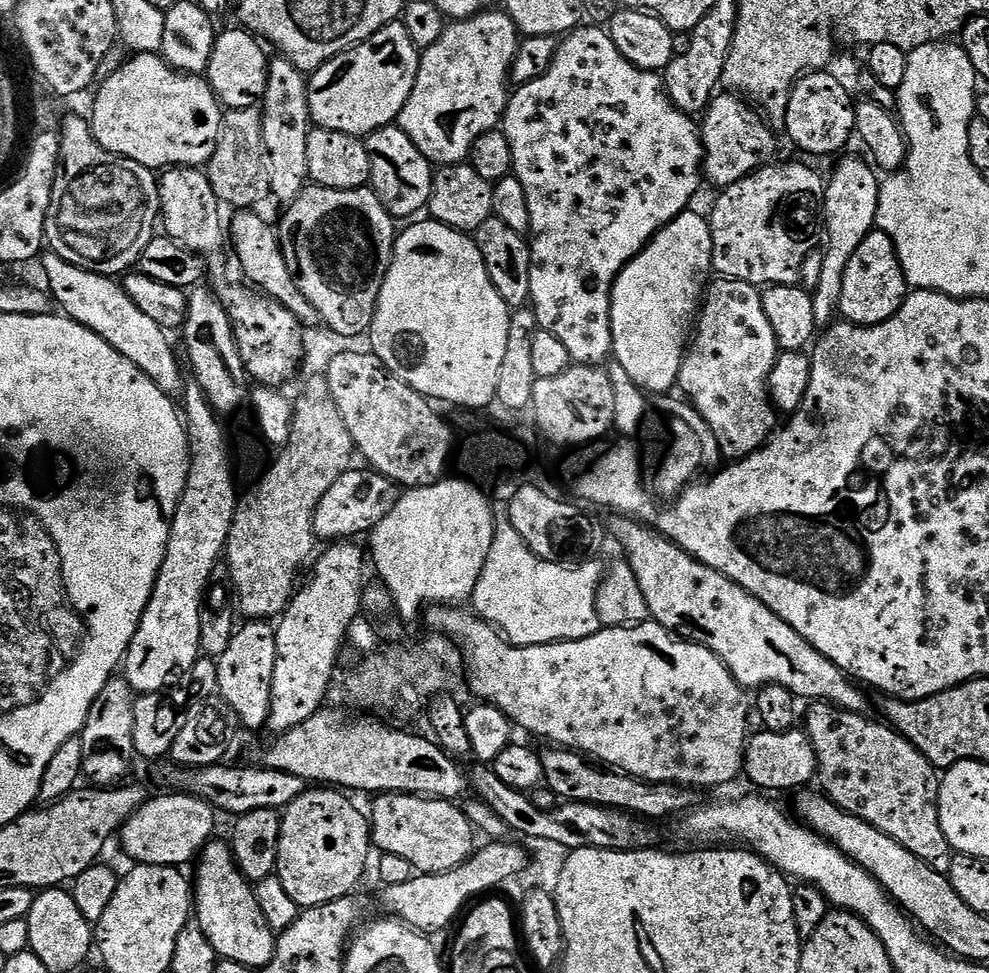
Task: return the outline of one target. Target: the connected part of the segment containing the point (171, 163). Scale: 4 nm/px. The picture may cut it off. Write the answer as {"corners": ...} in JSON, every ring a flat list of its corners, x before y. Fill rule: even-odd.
{"corners":[[142,52,125,59,124,65,114,70,110,78,100,80,95,92,96,101,92,104,90,123,94,138,107,152,124,156,153,170,200,168,207,165,216,152,226,112,203,75,177,71,162,55]]}

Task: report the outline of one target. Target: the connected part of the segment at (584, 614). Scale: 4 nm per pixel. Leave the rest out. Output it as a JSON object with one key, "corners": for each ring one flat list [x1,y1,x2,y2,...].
{"corners":[[507,507,495,509,496,537,489,557,478,578,477,588,470,597,471,607,481,619,495,626,510,643,517,646,534,644,557,644,559,640,577,640,599,632,602,625,599,620,596,595,602,579,600,560,593,558,583,562,555,564,555,559,537,556,528,544,514,530]]}

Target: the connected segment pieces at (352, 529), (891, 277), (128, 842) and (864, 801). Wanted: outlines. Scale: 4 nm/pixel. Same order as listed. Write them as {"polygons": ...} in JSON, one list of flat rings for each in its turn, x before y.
{"polygons":[[[351,468,343,473,320,500,313,519,317,537,332,542,354,538,357,537,356,534,365,535,397,504,400,497,399,487,380,472,372,468,365,469]],[[873,230,864,239,862,246,854,250,854,258,846,266,846,274,842,282,842,294,838,312,845,321,854,324,880,324,883,320,888,320,894,313,904,305,904,300,910,295,910,285,907,277,904,276,903,266,900,264,899,254,896,252,896,243,884,232]],[[187,794,153,795,127,820,122,829,124,852,136,864,191,865,217,835,216,812,207,800]],[[816,702,809,708,812,709,808,712,806,731,816,750,818,776,821,781,824,779,823,787,827,795,848,812,863,817,902,842,908,850,933,868,947,873,954,853,940,825,940,806,937,803,940,798,940,776,936,765,931,764,905,736,887,723,867,720,867,715,851,712,829,702]]]}

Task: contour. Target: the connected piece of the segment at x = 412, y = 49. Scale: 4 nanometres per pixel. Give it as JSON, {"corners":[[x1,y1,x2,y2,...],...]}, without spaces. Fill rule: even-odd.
{"corners":[[403,22,387,24,370,39,339,52,308,80,311,123,357,138,367,138,379,128,395,125,414,90,421,55]]}

